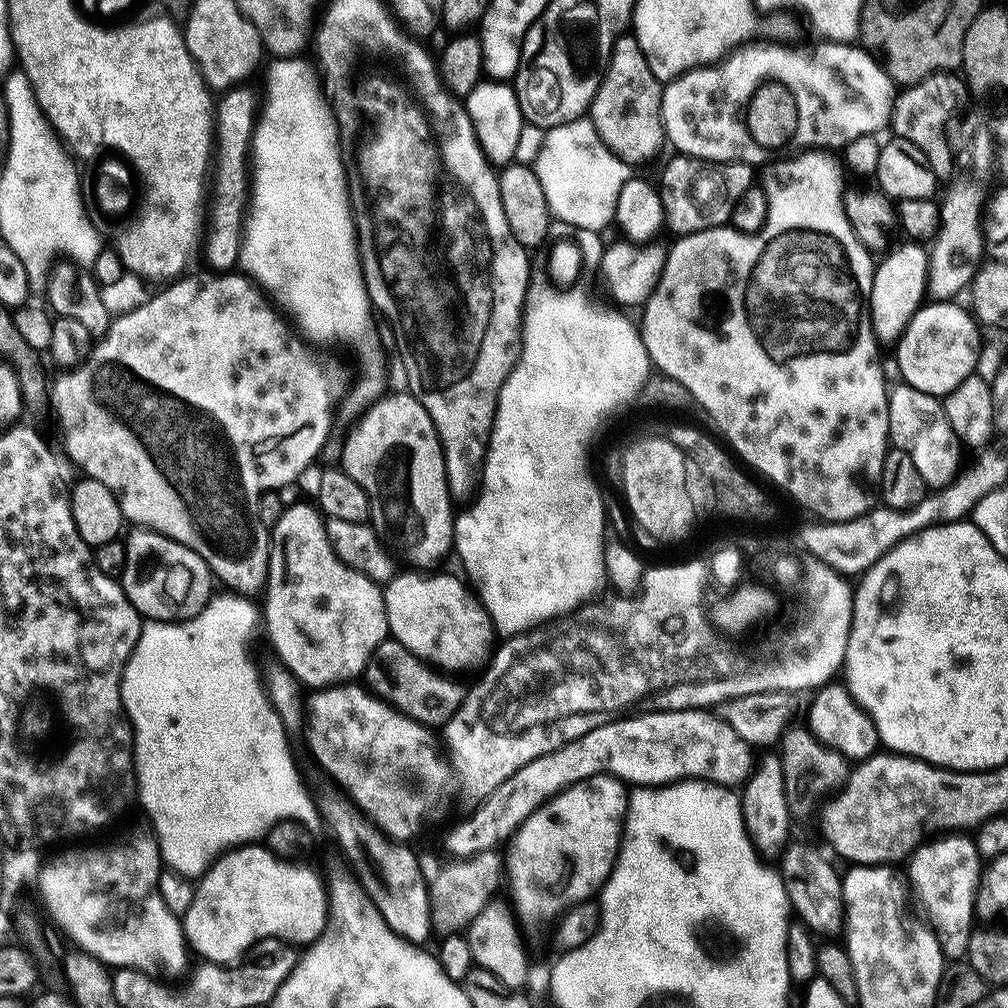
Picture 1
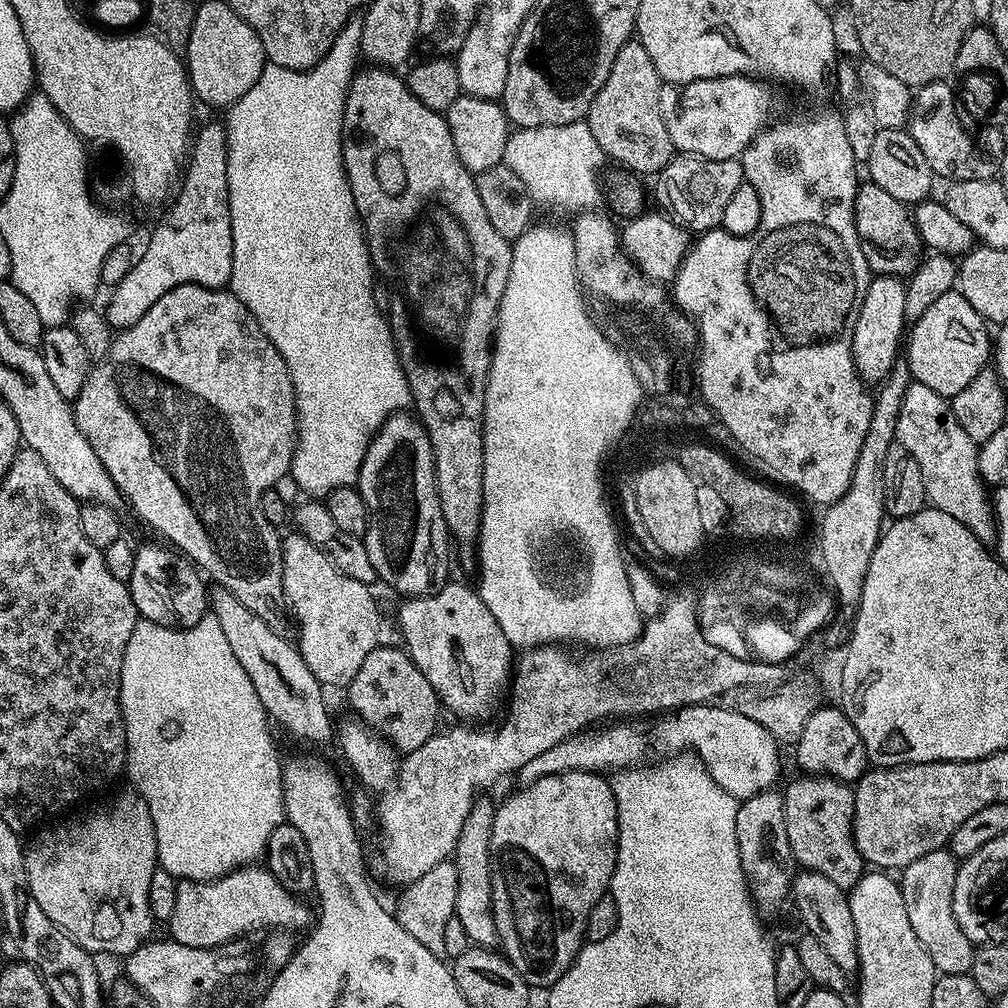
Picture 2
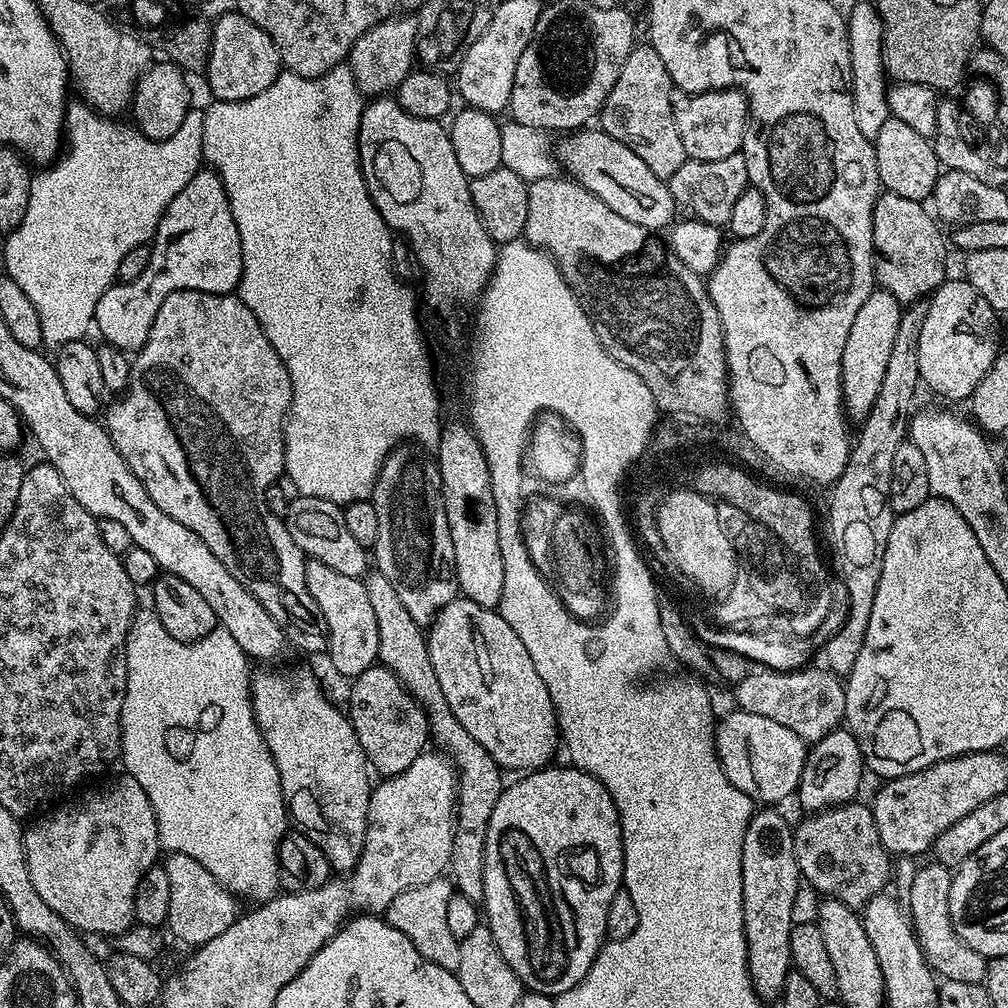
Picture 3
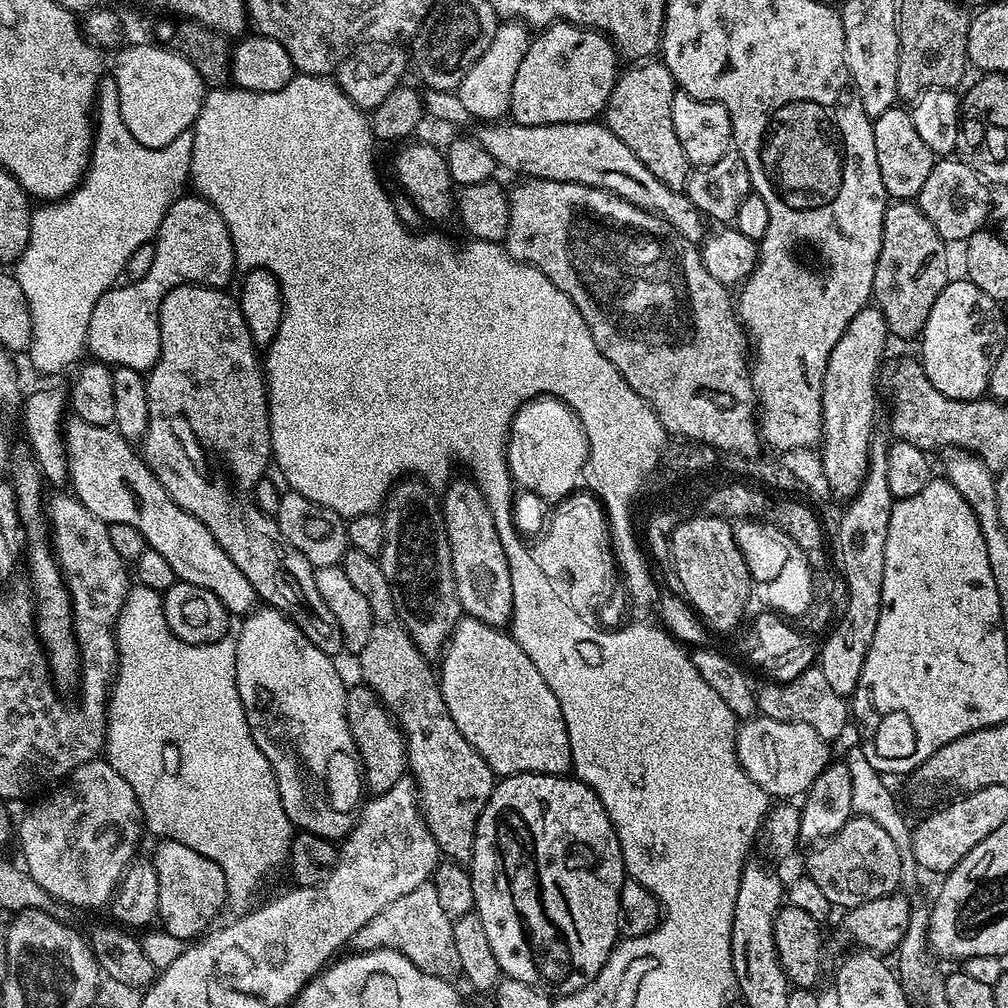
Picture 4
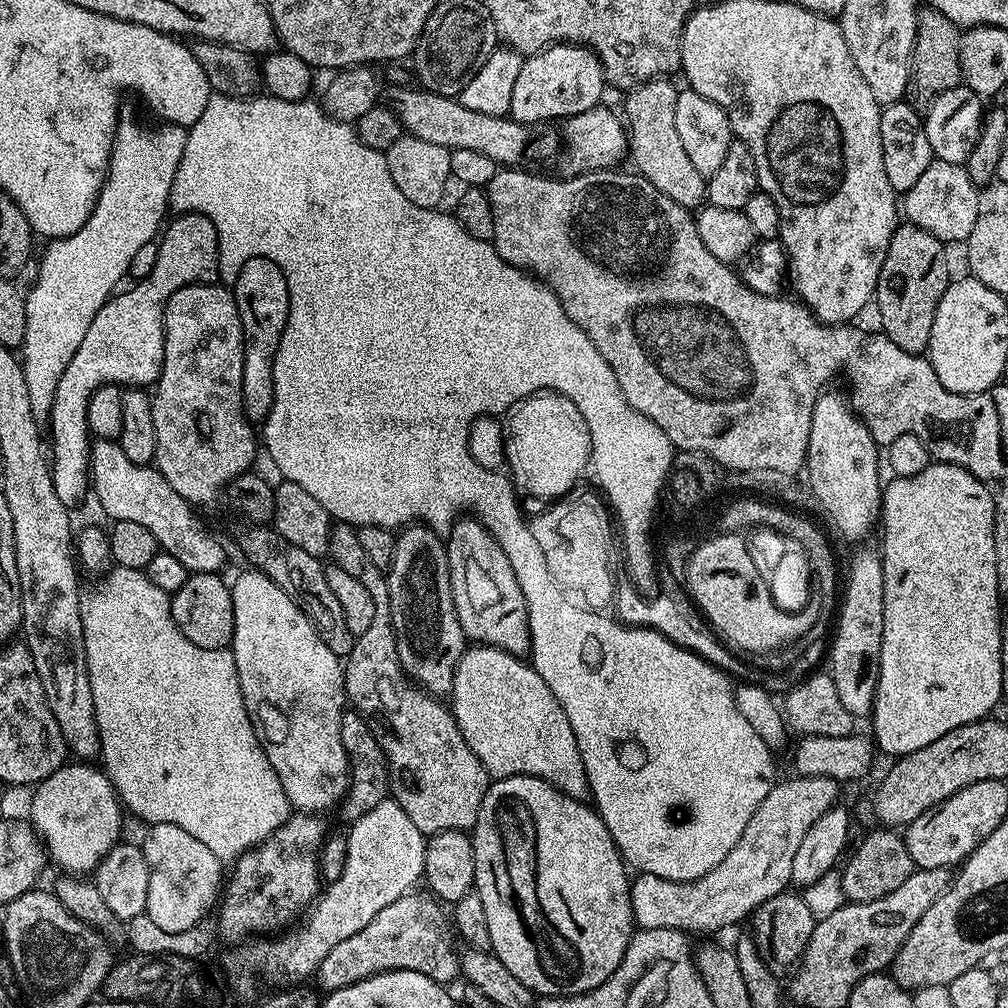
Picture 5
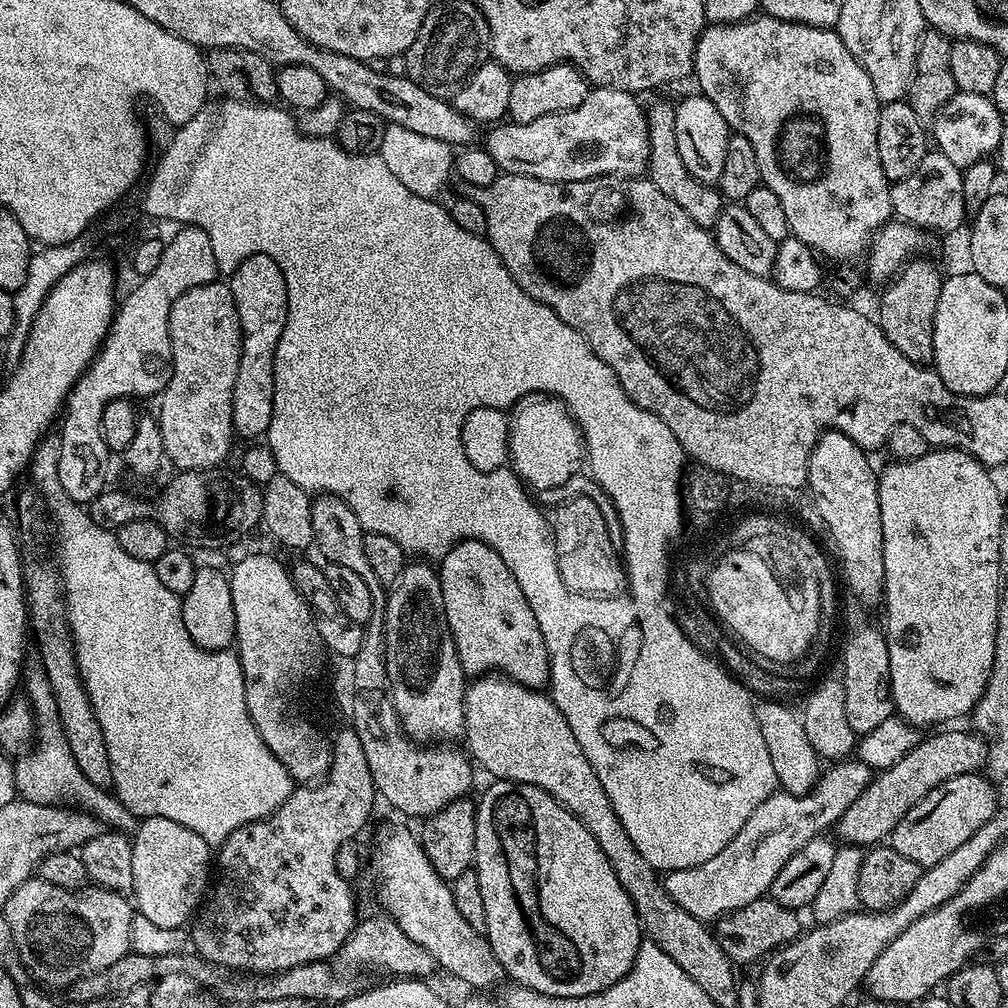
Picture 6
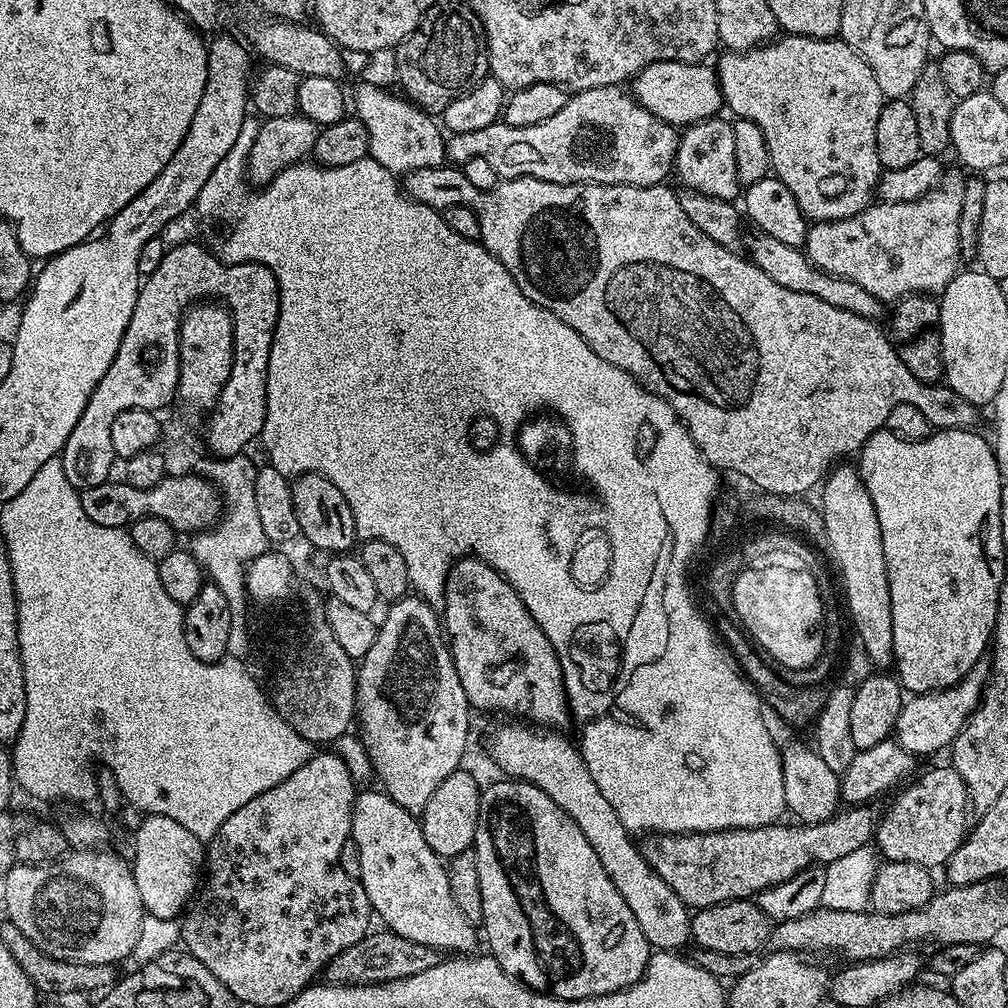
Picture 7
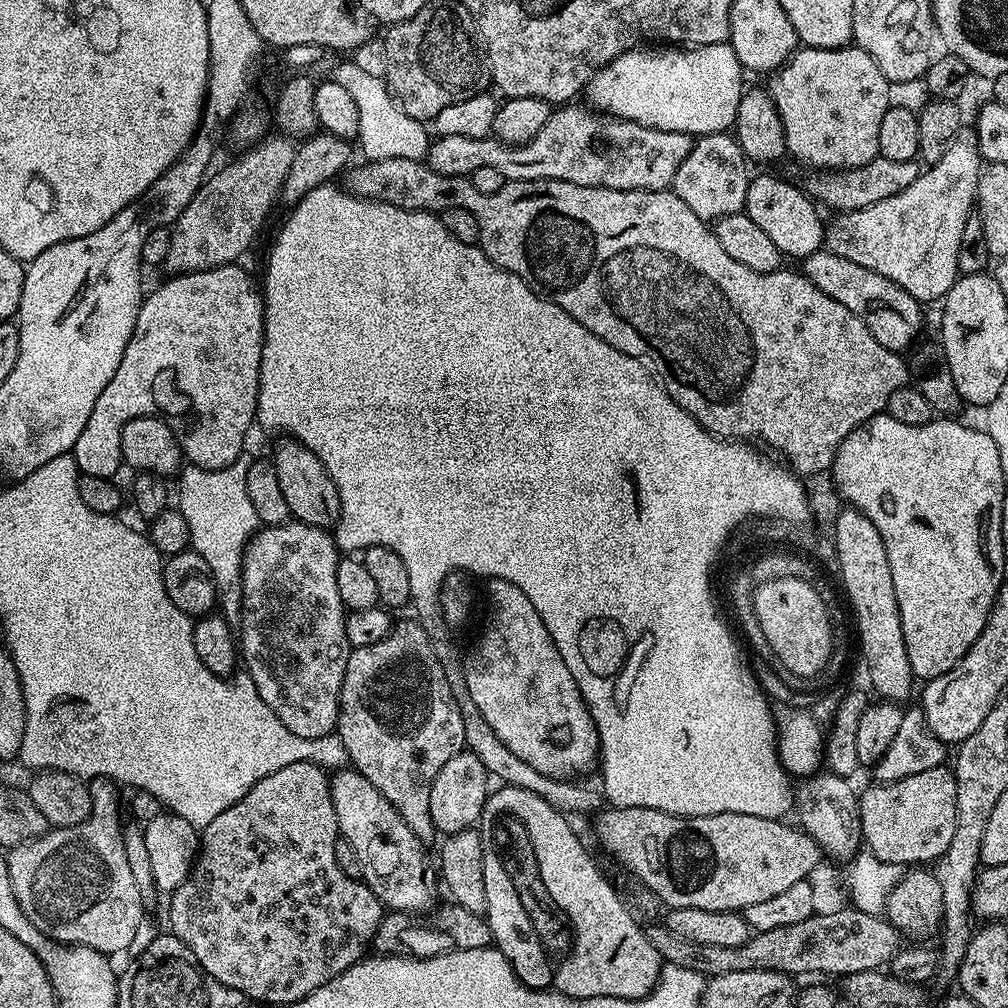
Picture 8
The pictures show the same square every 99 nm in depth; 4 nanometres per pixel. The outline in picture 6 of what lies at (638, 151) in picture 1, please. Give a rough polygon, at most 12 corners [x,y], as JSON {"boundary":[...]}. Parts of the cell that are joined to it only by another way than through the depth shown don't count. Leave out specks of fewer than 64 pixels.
{"boundary":[[676,104],[648,118],[647,179],[699,228],[715,229],[722,197],[686,170]]}

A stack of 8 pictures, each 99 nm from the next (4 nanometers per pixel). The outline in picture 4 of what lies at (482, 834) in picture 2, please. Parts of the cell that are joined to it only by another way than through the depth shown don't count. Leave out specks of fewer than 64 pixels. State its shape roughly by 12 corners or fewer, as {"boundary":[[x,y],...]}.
{"boundary":[[350,550],[370,602],[361,681],[404,734],[434,842],[471,861],[498,783],[454,726],[379,559]]}

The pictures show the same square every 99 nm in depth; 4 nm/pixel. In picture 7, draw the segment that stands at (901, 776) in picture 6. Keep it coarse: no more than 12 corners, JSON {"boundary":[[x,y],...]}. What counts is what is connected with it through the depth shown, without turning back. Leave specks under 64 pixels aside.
{"boundary":[[878,812],[652,834],[689,909],[755,897],[869,847]]}

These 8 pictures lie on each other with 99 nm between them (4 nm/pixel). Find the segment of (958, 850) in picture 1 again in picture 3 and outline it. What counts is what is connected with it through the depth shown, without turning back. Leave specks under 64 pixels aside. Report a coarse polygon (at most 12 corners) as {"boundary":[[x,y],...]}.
{"boundary":[[921,863],[906,894],[933,973],[986,978],[978,954],[946,922],[953,869]]}

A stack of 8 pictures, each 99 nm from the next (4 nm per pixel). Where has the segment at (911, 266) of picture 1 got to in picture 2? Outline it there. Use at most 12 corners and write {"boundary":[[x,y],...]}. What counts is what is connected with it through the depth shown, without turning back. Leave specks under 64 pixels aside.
{"boundary":[[873,275],[852,339],[862,380],[883,382],[906,336],[905,281]]}

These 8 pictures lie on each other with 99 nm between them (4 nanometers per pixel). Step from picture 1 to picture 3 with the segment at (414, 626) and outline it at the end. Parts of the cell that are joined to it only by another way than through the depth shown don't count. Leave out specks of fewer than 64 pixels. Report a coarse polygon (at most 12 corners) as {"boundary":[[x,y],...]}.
{"boundary":[[496,608],[426,635],[454,718],[501,769],[551,765],[556,707]]}

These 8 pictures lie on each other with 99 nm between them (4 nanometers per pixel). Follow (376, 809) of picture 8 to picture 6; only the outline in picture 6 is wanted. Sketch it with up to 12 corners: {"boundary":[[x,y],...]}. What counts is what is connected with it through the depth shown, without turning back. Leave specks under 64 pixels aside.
{"boundary":[[419,839],[376,840],[383,911],[472,990],[506,973]]}

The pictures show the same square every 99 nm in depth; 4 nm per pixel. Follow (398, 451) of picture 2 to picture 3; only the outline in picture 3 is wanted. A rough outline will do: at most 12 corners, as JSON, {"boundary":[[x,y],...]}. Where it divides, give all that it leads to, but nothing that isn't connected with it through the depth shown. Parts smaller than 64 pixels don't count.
{"boundary":[[380,467],[375,567],[421,626],[458,596],[440,469]]}

